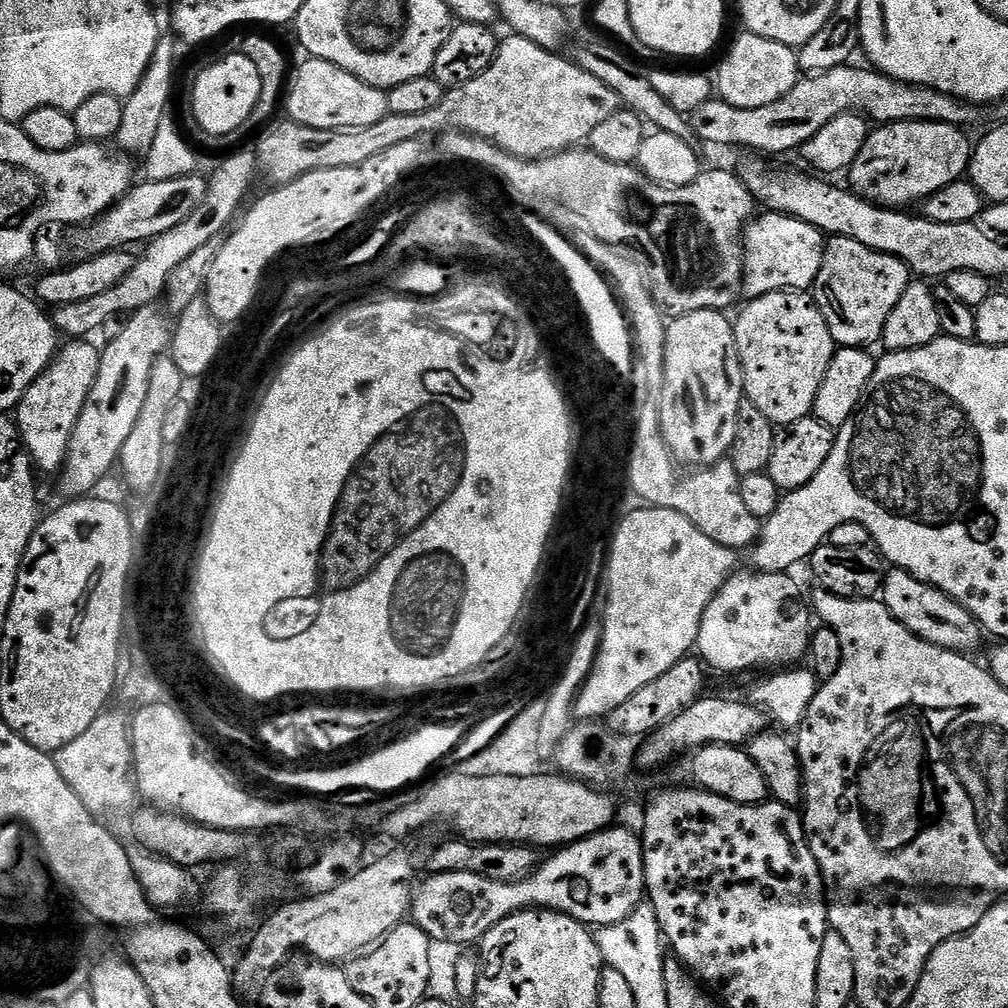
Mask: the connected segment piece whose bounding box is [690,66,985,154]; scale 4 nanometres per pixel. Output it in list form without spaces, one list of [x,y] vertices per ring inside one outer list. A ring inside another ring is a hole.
[[[845,66],[826,72],[805,75],[797,80],[795,86],[788,91],[778,102],[770,106],[758,106],[757,108],[739,108],[730,106],[725,100],[713,98],[707,100],[698,110],[690,113],[692,135],[704,144],[721,144],[724,148],[753,148],[753,153],[768,154],[764,152],[788,152],[791,148],[799,149],[822,126],[834,122],[834,118],[849,114],[859,114],[867,118],[873,125],[893,124],[903,120],[917,120],[918,122],[942,122],[952,124],[955,128],[967,129],[968,124],[976,124],[983,118],[985,109],[981,105],[973,104],[967,100],[956,100],[933,88],[919,88],[916,84],[904,84],[901,80],[894,80],[884,76],[881,72],[871,67],[856,68],[857,66]]]

